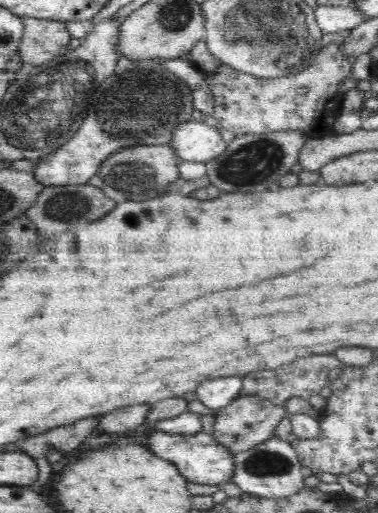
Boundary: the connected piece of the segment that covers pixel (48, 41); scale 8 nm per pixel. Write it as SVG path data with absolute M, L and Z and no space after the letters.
M20 16L20 19L24 24L24 33L19 43L19 56L24 63L35 66L41 65L56 56L65 54L67 50L71 49L69 41L72 37L67 31L65 22L28 16Z

